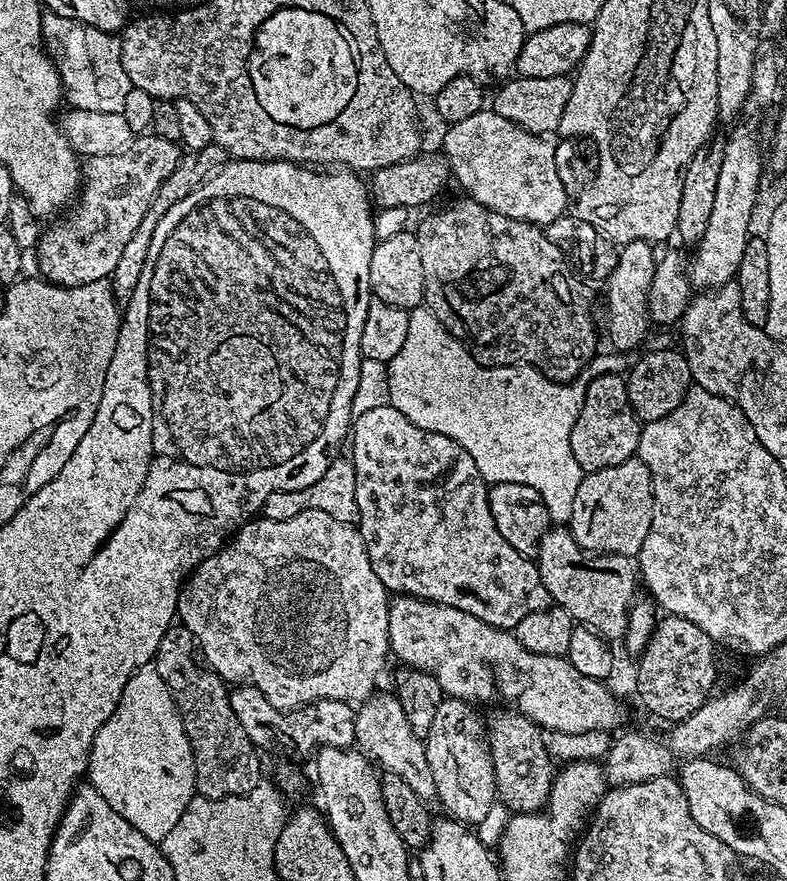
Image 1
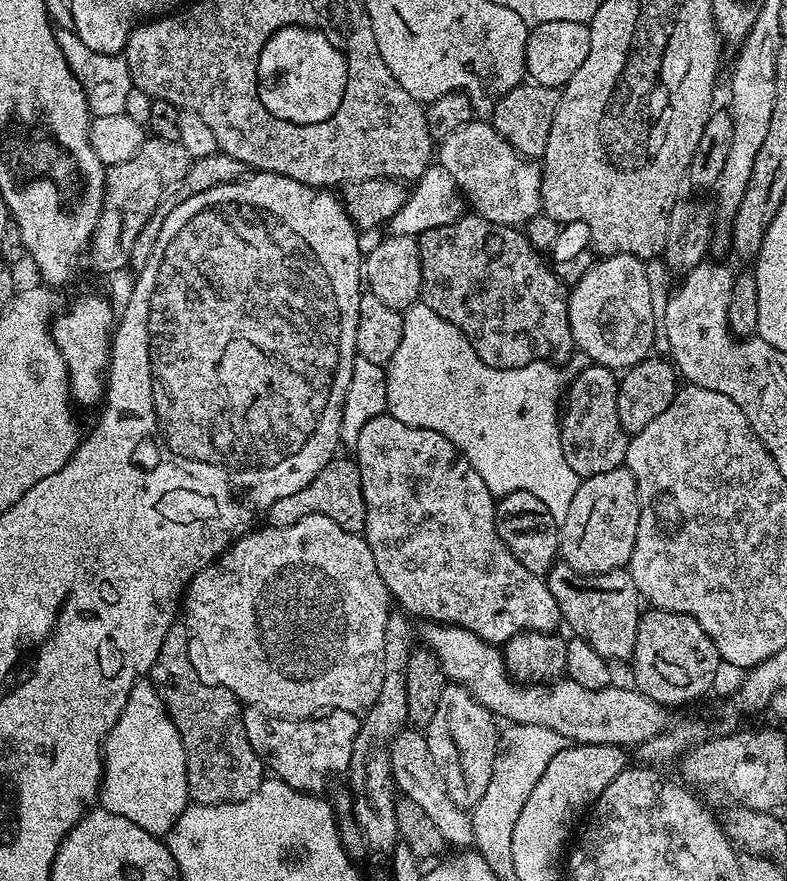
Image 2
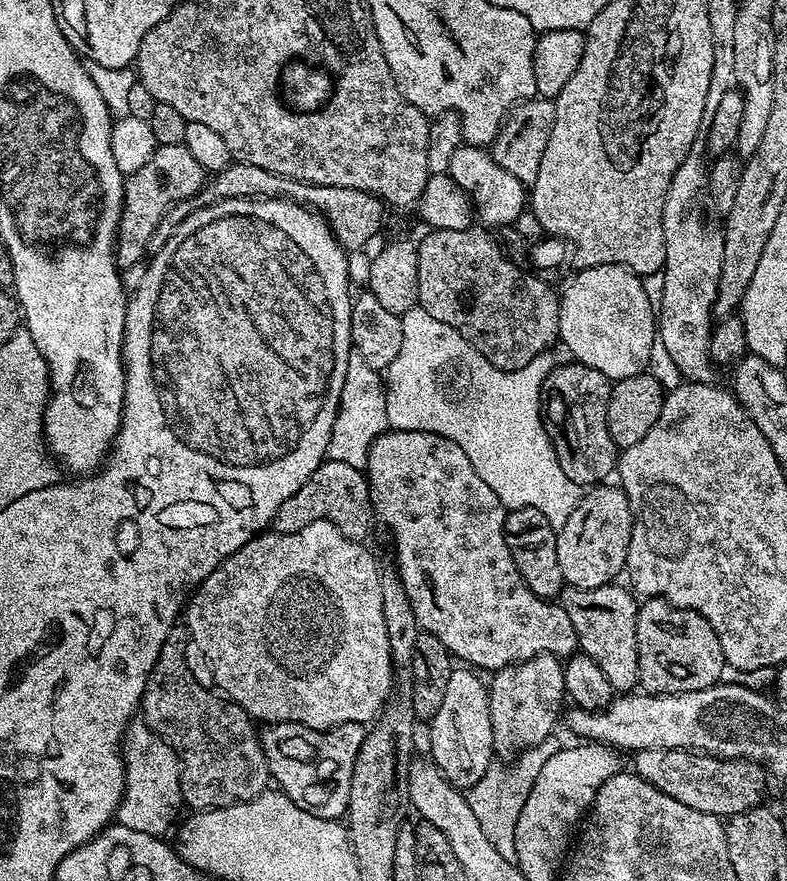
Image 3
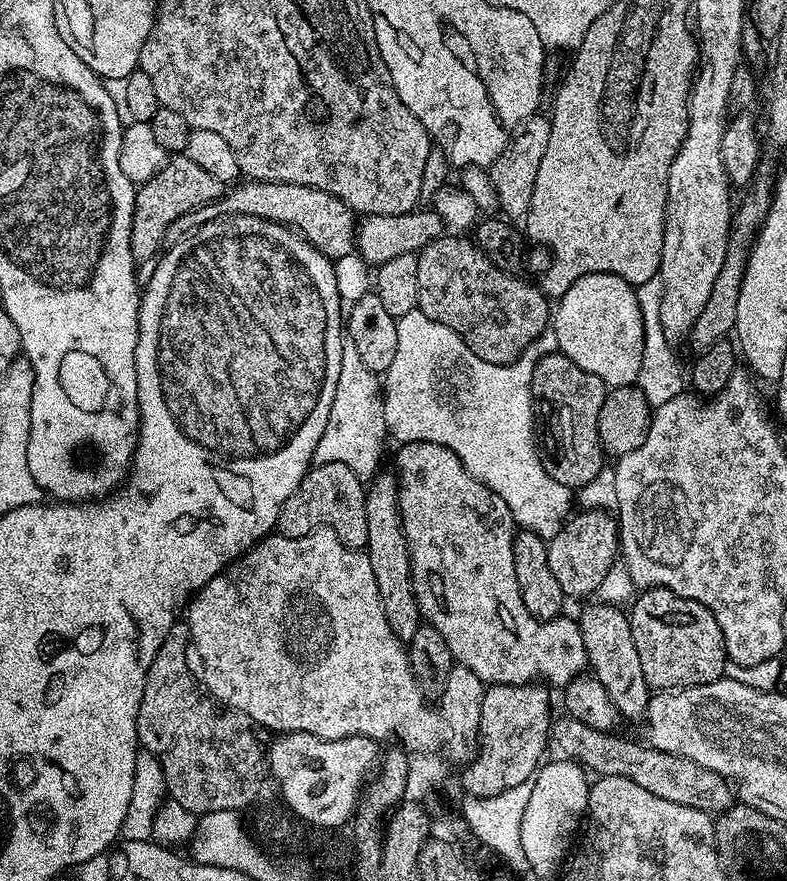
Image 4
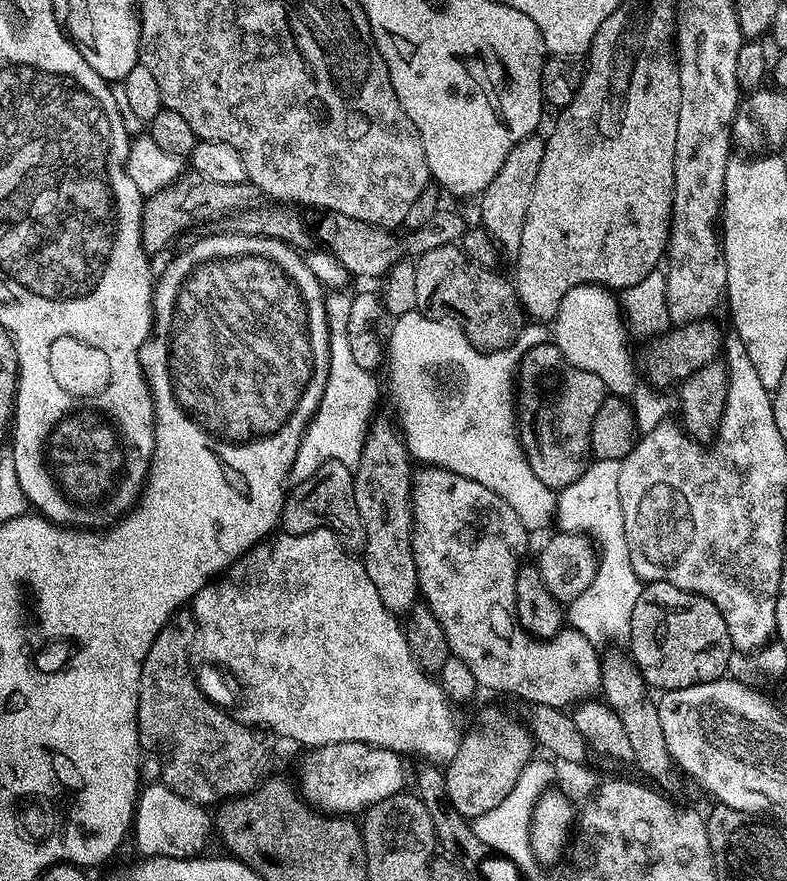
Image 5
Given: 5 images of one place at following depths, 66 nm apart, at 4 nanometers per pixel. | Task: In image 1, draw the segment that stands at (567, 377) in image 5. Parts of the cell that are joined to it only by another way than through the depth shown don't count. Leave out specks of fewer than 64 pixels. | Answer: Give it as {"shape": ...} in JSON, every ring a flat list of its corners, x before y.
{"shape":[[620,374,593,375,588,380,582,410,570,430,570,450,585,473,606,470,637,455,641,427,641,420,630,406,625,377]]}

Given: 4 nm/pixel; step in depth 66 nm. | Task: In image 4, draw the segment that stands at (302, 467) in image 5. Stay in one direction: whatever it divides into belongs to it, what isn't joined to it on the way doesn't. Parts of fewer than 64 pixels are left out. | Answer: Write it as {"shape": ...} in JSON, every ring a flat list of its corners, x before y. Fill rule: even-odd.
{"shape":[[347,342,342,346,342,370,338,374,338,390,334,390,334,406,330,406,330,418,326,418,326,430,322,430,322,438,312,455,313,465,325,464,326,462,342,462,350,466,361,478,371,478,377,475,381,467,380,455,384,452,384,440,389,439,388,427,386,426,386,414,384,413,384,390,379,375,370,370,358,358,358,350],[344,420,344,433,341,434,336,427]]}

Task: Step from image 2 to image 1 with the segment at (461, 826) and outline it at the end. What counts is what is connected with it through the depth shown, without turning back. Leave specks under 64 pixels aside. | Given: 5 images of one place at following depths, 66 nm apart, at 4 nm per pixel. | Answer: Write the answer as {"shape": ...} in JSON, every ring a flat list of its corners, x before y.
{"shape":[[375,693,363,701,355,713,355,747,385,771,398,774,425,802,431,801,436,795,436,787,430,762,426,762,424,740,410,730,406,710,402,710,402,702,398,702,395,693]]}

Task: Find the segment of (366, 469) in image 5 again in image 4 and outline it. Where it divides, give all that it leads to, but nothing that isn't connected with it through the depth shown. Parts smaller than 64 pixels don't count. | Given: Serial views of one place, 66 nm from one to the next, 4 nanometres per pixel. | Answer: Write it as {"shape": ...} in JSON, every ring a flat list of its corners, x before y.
{"shape":[[391,471,383,472,371,477,364,494,368,519,366,554,370,558,370,566,374,569,374,582,378,582,378,598,382,602,386,622,390,622,390,630,398,637,400,643,406,646,420,628,422,617,412,585,410,550,400,517,396,477]]}

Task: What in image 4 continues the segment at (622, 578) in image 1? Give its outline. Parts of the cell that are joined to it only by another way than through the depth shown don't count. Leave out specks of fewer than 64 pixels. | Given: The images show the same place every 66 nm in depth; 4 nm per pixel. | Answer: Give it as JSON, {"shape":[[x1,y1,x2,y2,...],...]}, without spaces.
{"shape":[[612,603,588,604,578,615,578,623,588,654,588,668,591,675,606,686,606,694,614,702,621,717,626,721,647,717,650,689,646,674,642,674,642,658,638,658,638,646,634,646,634,634,630,630,629,613,623,607]]}

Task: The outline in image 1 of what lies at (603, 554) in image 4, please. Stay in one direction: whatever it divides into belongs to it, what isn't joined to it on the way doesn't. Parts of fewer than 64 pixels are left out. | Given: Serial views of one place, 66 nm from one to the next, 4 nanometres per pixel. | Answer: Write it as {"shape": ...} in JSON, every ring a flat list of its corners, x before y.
{"shape":[[633,458,618,466,610,466,606,470,589,472,584,475,578,486,578,494,574,494,574,510,570,521,570,531,580,547,589,554,611,554,636,558,639,557,642,550,642,542,646,542,646,534,650,534,650,522,653,514,652,475,640,459]]}

